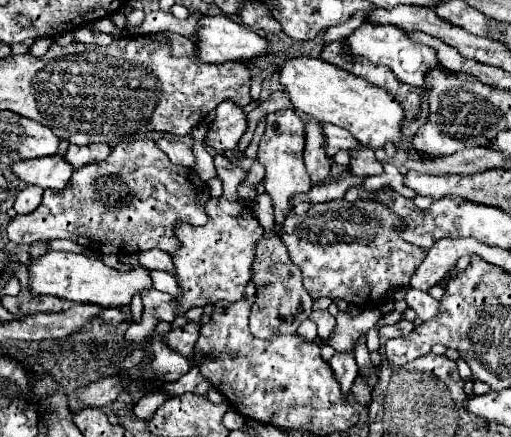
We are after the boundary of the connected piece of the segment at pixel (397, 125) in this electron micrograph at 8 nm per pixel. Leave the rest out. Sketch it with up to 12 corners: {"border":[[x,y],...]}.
{"border":[[311,55],[279,65],[297,111],[347,129],[361,145],[401,135],[403,109],[385,89]]}

